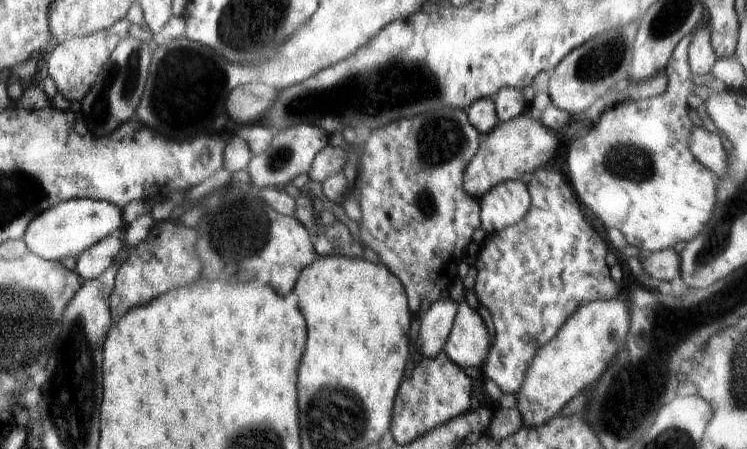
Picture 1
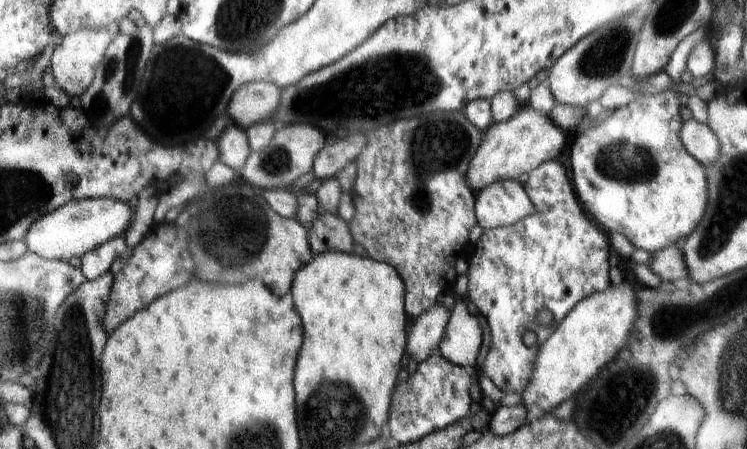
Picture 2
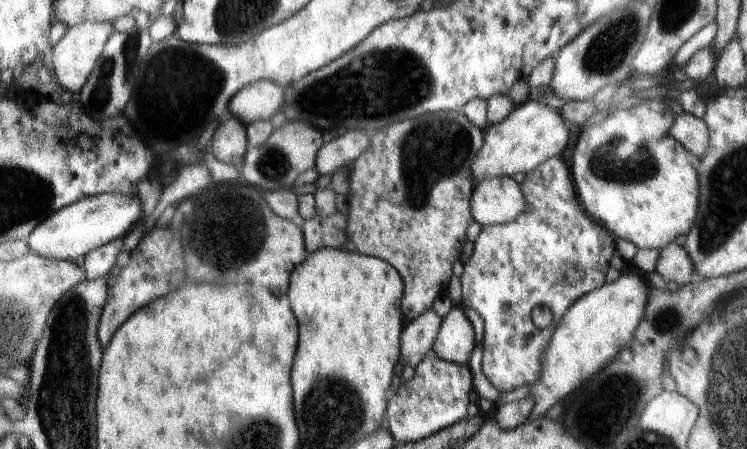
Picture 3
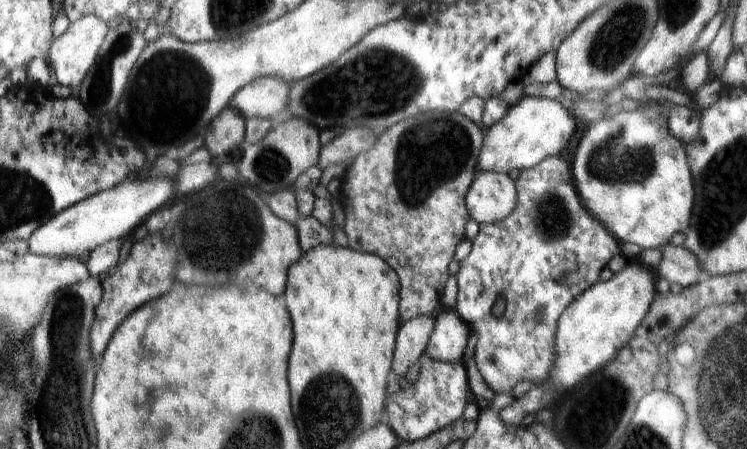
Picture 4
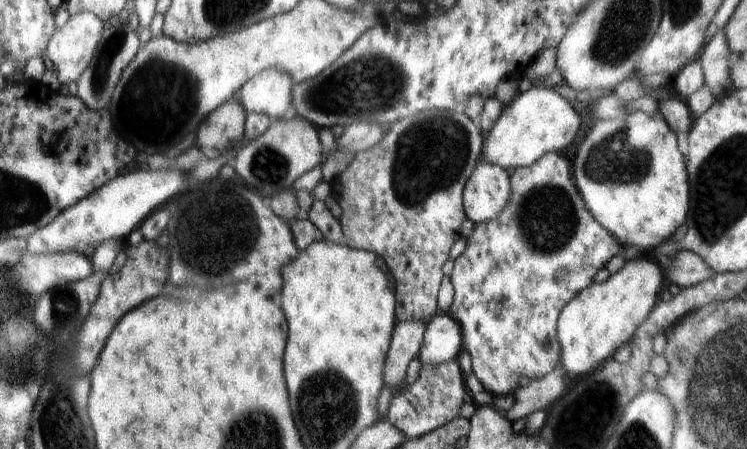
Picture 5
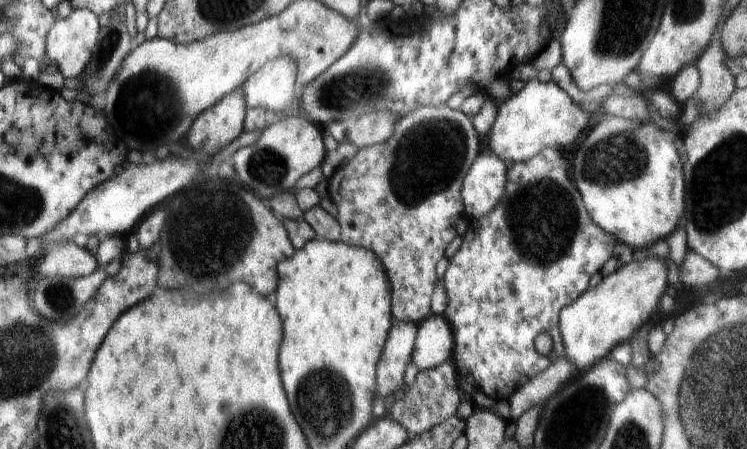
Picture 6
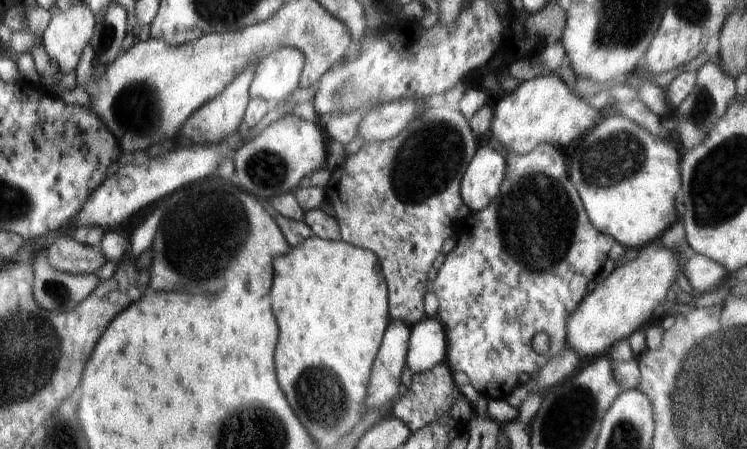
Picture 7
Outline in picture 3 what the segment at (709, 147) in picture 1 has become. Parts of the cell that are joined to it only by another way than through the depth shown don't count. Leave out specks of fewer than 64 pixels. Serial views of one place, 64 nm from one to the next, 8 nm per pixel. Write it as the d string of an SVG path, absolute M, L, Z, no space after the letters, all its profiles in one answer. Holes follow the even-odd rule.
M684 111L680 116L676 115L670 134L692 154L695 160L706 156L710 136L703 119Z

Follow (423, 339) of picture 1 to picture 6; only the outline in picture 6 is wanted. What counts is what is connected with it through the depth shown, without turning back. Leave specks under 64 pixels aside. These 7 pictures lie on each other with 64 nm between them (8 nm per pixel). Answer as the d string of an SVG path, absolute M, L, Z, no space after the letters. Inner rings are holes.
M397 321L390 328L382 356L376 364L376 395L386 398L389 394L399 393L404 384L404 372L414 352L418 324Z

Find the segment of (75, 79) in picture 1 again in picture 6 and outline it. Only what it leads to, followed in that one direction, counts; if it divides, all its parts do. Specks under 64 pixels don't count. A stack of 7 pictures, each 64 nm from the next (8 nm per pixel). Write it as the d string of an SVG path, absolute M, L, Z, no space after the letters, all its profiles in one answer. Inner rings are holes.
M73 9L72 13L64 19L56 19L51 32L47 34L47 56L49 65L59 69L65 79L76 78L86 62L90 60L92 48L98 44L99 32L98 18L88 9Z

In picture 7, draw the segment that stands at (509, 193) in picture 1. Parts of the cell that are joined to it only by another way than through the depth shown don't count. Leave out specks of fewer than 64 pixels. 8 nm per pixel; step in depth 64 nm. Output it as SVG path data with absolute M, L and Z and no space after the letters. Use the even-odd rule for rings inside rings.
M479 144L461 180L461 197L471 212L490 206L506 174L505 157L491 146Z

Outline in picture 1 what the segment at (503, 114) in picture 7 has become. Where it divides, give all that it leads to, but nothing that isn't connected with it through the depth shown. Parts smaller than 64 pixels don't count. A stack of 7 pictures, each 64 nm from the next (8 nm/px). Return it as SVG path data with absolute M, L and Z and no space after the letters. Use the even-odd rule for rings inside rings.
M524 112L508 122L499 121L492 132L482 137L478 152L466 167L463 176L464 192L472 198L481 199L500 182L521 179L524 174L532 174L534 170L543 167L556 154L558 146L558 134L548 130L540 119L534 120L529 112Z

